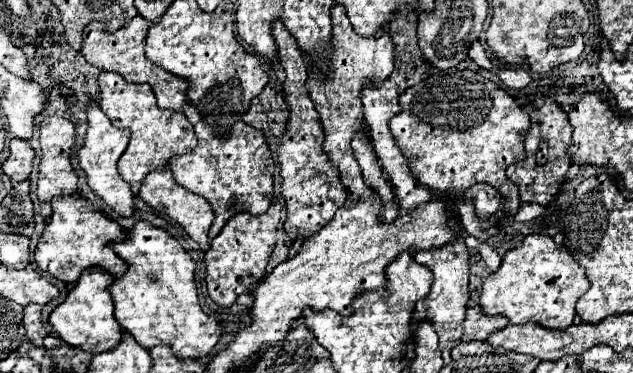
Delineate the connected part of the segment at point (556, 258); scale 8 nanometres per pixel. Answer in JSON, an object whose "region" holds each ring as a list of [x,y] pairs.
{"region":[[[528,235],[524,243],[510,249],[496,273],[492,273],[480,295],[480,307],[488,315],[504,315],[510,323],[536,323],[546,329],[568,329],[574,321],[574,305],[588,291],[586,271],[576,265],[566,247],[548,235]]]}

